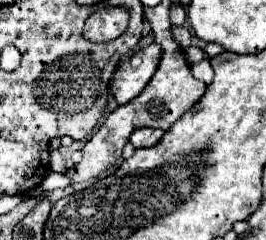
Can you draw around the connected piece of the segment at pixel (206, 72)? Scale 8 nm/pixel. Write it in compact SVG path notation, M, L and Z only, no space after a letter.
M201 60L199 64L193 64L191 70L193 70L193 76L195 76L197 80L205 82L205 84L209 84L209 82L213 80L213 68L211 68L209 60Z

